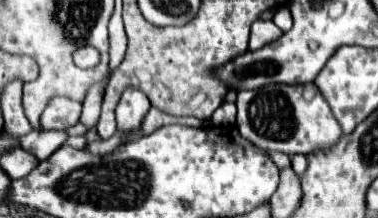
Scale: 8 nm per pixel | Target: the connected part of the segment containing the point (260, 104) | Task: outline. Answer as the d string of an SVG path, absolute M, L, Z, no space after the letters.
M313 82L307 84L271 84L257 90L237 94L237 128L243 138L265 150L279 150L285 154L309 154L317 148L333 146L341 132L327 100Z

